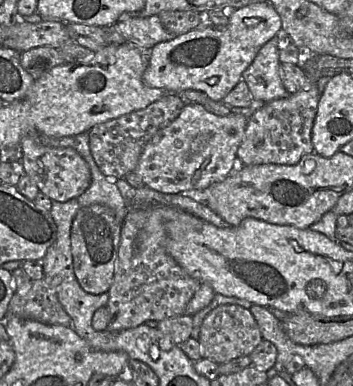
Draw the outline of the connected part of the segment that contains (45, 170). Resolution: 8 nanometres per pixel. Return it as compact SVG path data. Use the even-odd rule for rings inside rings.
M38 133L21 140L22 164L25 173L39 191L52 201L66 202L83 194L91 184L91 172L83 157L73 148L50 147L37 139Z

